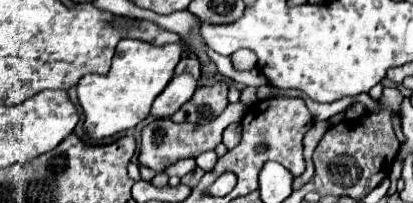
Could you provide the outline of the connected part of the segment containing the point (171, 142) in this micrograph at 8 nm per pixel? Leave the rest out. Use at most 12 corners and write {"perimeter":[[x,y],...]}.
{"perimeter":[[231,103],[213,121],[143,127],[139,163],[155,173],[221,143],[245,115]]}

